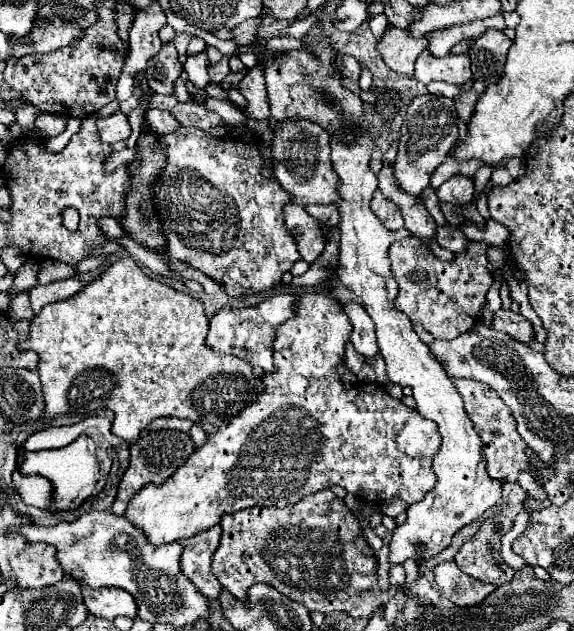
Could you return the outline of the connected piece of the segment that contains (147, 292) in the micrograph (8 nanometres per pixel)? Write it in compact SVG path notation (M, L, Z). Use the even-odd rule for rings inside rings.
M134 259L112 263L98 279L90 281L72 299L46 305L30 325L30 337L20 343L40 355L40 381L44 387L46 417L62 413L84 415L96 409L114 411L114 435L132 443L140 431L158 417L178 417L198 423L206 419L222 427L264 391L262 379L254 377L254 367L234 355L220 355L206 345L208 317L202 301L172 289L142 273Z

